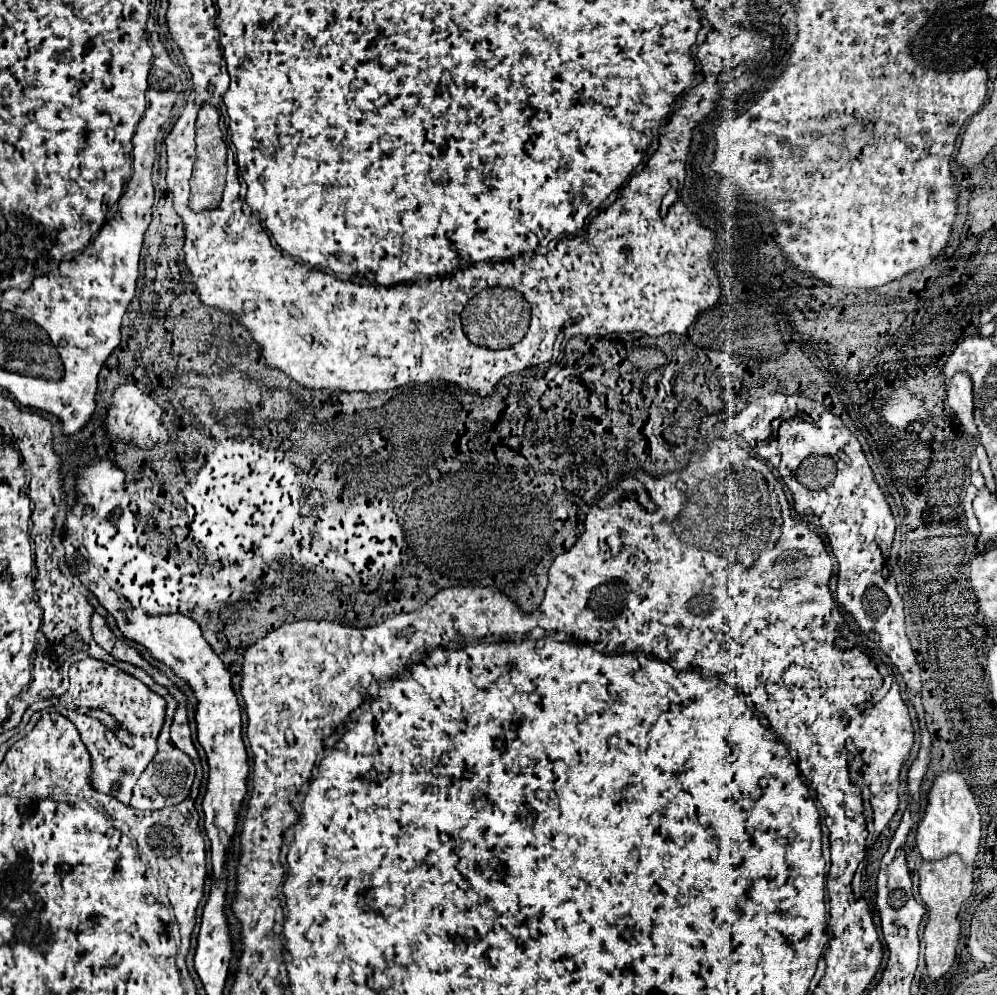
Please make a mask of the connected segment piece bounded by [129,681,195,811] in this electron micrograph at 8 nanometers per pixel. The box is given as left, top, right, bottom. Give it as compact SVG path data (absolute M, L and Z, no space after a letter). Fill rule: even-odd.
M155 681L155 685L157 685L157 693L167 701L167 719L165 719L165 725L163 725L163 729L161 729L161 735L159 735L159 751L157 751L157 755L155 755L155 761L151 761L151 765L147 765L147 769L143 771L143 777L139 777L139 781L137 781L137 785L135 785L135 789L133 789L133 797L131 797L131 807L135 807L135 809L163 809L163 807L167 807L167 805L177 805L177 803L181 803L187 795L189 795L189 791L191 791L191 785L193 785L193 779L195 779L195 765L193 765L193 761L189 759L189 755L185 755L181 749L177 749L175 745L173 745L173 741L171 741L171 735L169 735L169 729L171 729L171 723L173 723L173 715L175 715L175 711L177 711L177 699L169 693L169 689L167 687L163 687L163 685L159 685L157 681Z

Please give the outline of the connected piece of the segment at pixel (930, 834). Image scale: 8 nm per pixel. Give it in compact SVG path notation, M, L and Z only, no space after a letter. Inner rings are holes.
M945 771L939 775L929 791L925 815L917 827L917 849L921 857L925 861L937 861L949 855L959 855L963 863L971 867L981 841L981 821L975 821L975 815L981 815L981 811L961 773Z

